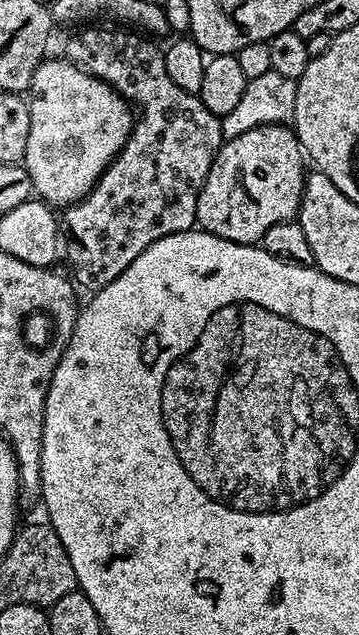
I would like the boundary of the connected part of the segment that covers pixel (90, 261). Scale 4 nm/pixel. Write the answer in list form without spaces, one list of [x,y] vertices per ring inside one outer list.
[[[87,25],[82,29],[76,30],[71,40],[67,43],[66,58],[74,63],[81,70],[95,75],[101,81],[105,81],[114,91],[119,92],[124,99],[130,101],[137,108],[137,118],[135,126],[131,128],[131,135],[127,139],[127,143],[119,150],[119,156],[103,170],[103,175],[96,181],[95,187],[79,202],[71,204],[61,215],[61,223],[65,228],[65,259],[71,262],[71,267],[75,270],[73,279],[80,288],[81,286],[87,290],[87,293],[100,291],[105,285],[109,285],[109,281],[113,281],[121,273],[125,273],[125,269],[129,269],[129,265],[133,265],[133,261],[137,261],[137,257],[141,257],[141,253],[145,253],[145,249],[149,249],[149,245],[153,245],[153,241],[157,241],[161,237],[169,237],[176,235],[182,231],[190,231],[196,226],[197,220],[197,197],[203,188],[205,177],[209,173],[209,169],[213,165],[213,161],[217,157],[220,147],[223,146],[225,140],[222,135],[222,125],[220,118],[215,116],[202,104],[198,94],[181,89],[177,85],[173,85],[173,80],[169,77],[169,73],[165,73],[165,61],[163,60],[163,51],[158,47],[158,42],[152,41],[150,38],[144,37],[142,34],[136,33],[131,29],[112,29],[107,25]]]

